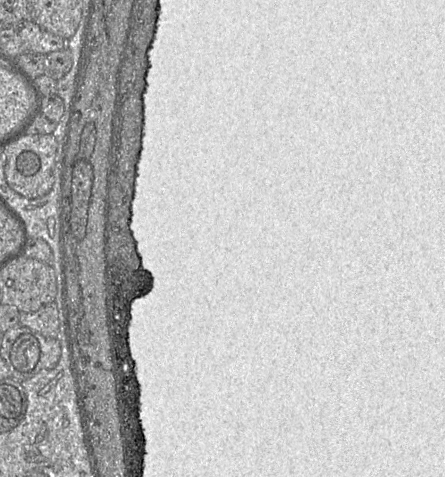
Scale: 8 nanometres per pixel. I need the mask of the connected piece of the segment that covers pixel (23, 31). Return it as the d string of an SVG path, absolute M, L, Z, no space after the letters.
M34 22L19 26L17 32L25 45L26 52L48 55L49 53L65 49L66 40L47 32Z

